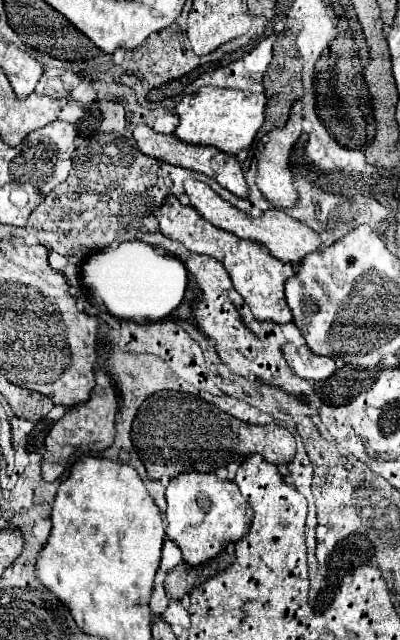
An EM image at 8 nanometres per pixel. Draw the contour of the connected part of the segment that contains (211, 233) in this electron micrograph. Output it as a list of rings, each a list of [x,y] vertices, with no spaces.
[[[168,195],[164,203],[154,209],[154,217],[158,217],[160,231],[168,239],[180,241],[186,249],[194,253],[206,253],[210,257],[216,257],[226,267],[234,283],[234,289],[244,297],[256,319],[274,323],[292,321],[292,313],[284,299],[284,281],[294,275],[292,265],[278,261],[274,255],[270,255],[270,251],[264,245],[258,245],[256,241],[234,237],[234,233],[210,225],[198,211],[194,211],[190,205],[182,205],[174,195]]]

